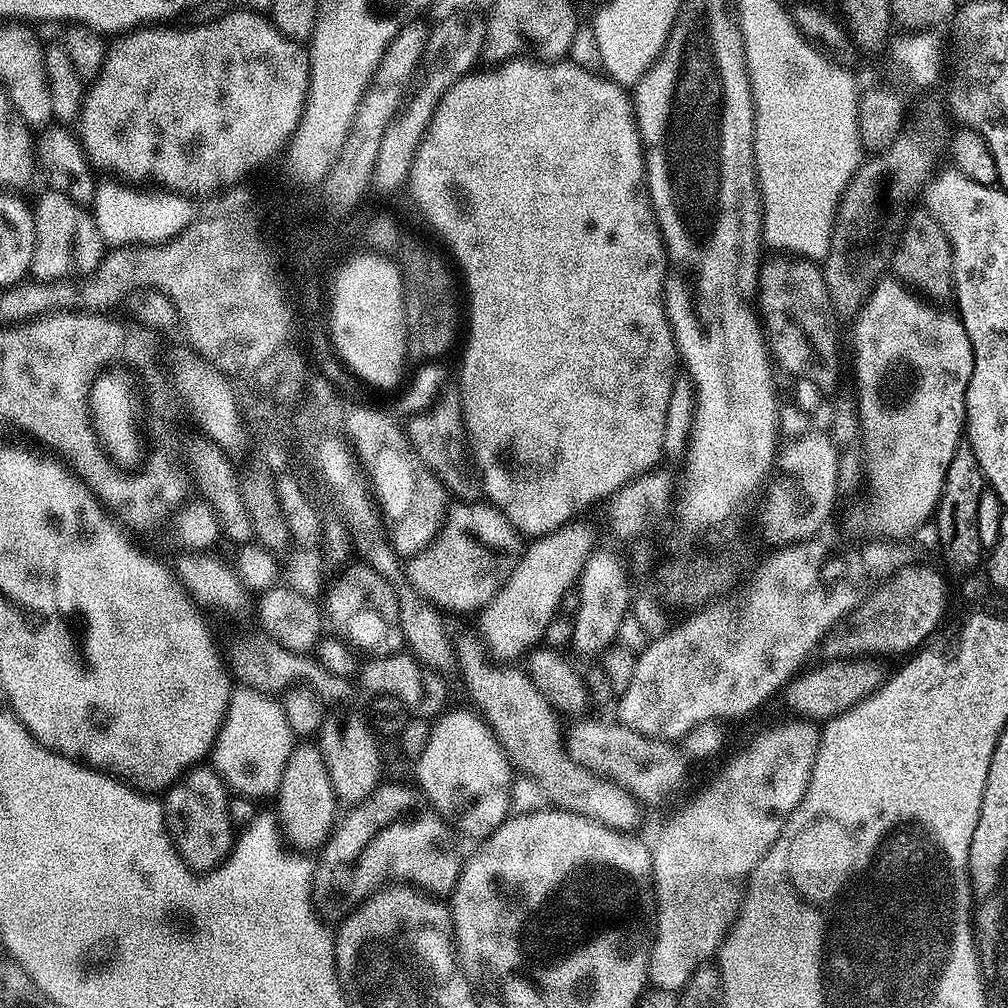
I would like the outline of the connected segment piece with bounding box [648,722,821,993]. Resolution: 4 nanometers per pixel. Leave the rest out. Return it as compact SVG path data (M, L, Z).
M812 722L792 723L796 724L780 724L777 728L772 728L769 732L764 732L761 736L756 737L752 742L753 745L746 752L740 753L729 762L712 788L706 789L693 804L688 805L681 812L680 816L674 817L661 830L656 845L654 843L651 845L652 883L656 889L656 930L652 942L652 957L648 963L648 979L661 992L679 993L692 975L700 968L705 967L711 961L708 960L711 956L713 959L719 953L720 948L724 945L724 940L728 937L728 932L732 929L732 924L740 914L740 905L744 898L749 876L752 875L761 858L770 850L770 846L774 846L778 834L782 834L789 818L793 816L797 808L803 805L806 786L810 782L810 774L814 766L814 758L820 749L821 729Z

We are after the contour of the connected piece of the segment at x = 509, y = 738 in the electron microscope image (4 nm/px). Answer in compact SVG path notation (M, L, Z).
M475 631L472 632L464 632L457 639L455 637L454 664L457 669L460 667L464 688L476 703L475 711L498 738L513 769L525 768L536 779L537 786L548 795L549 805L588 816L617 832L631 833L635 829L632 827L640 820L641 805L616 784L597 778L567 756L562 745L562 728L556 725L558 713L532 685L527 671L494 658L484 640Z

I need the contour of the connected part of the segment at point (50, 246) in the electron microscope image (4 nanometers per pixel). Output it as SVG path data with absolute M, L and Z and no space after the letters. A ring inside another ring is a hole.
M44 190L44 193L34 203L34 258L32 259L31 275L37 280L71 280L88 276L104 261L106 245L96 228L96 222L91 211L75 204L66 194Z

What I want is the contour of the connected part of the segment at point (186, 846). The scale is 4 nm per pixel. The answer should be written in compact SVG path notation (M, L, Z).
M211 766L189 768L171 788L163 793L164 821L172 844L190 867L209 872L219 866L232 852L234 825L228 809L229 799L228 785Z

